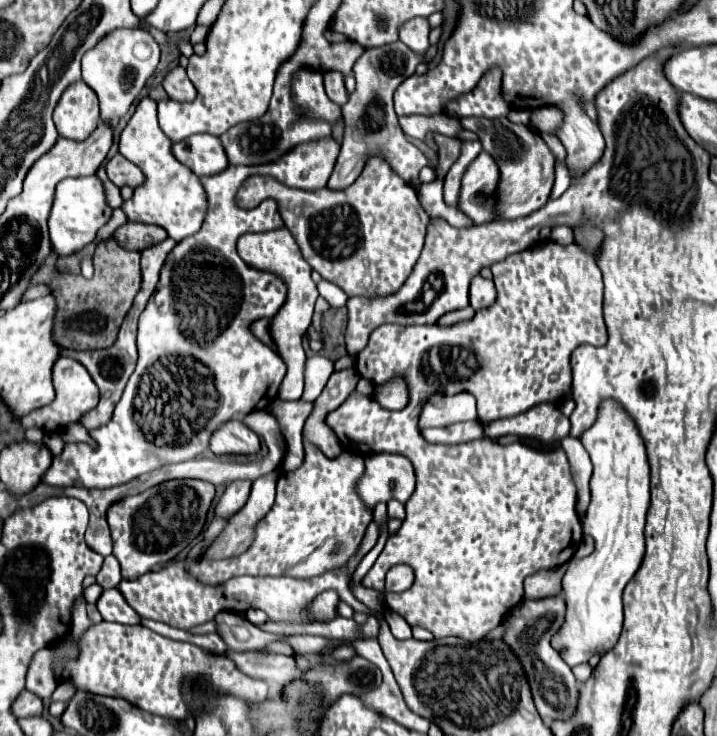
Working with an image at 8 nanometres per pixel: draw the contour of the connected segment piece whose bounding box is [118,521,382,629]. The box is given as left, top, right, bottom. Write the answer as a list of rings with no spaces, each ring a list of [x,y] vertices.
[[[372,521],[368,525],[368,533],[362,541],[360,551],[348,561],[348,565],[344,569],[335,569],[324,573],[324,577],[314,577],[314,579],[280,577],[280,579],[268,579],[268,581],[230,581],[228,585],[216,589],[216,587],[208,587],[196,579],[192,579],[192,575],[188,575],[188,571],[184,569],[184,563],[178,559],[178,561],[172,561],[168,567],[164,567],[160,571],[150,571],[134,581],[124,579],[124,581],[120,581],[118,589],[124,595],[124,599],[128,601],[128,605],[140,617],[162,621],[162,623],[168,623],[178,629],[192,629],[196,625],[212,621],[220,611],[244,613],[248,609],[262,609],[270,617],[270,621],[310,621],[304,611],[306,605],[316,595],[320,595],[322,591],[328,591],[328,589],[334,589],[344,603],[354,605],[354,611],[374,615],[372,609],[360,605],[360,601],[356,601],[352,597],[352,593],[348,591],[348,578],[356,570],[361,559],[376,545],[376,541],[380,537],[380,527],[382,527],[382,523]]]

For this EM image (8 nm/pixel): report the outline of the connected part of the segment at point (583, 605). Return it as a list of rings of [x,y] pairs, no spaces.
[[[602,401],[596,423],[580,435],[580,441],[594,465],[594,475],[590,479],[592,499],[582,527],[594,537],[596,547],[588,557],[570,559],[562,577],[562,593],[568,609],[564,625],[552,637],[552,647],[570,667],[586,663],[592,655],[604,655],[618,643],[622,631],[622,591],[638,571],[644,557],[644,523],[650,505],[650,469],[646,461],[644,441],[638,435],[634,421],[620,409],[620,405],[616,405],[616,401]]]

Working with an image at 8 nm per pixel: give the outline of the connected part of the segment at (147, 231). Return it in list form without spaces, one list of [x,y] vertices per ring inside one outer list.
[[[128,221],[122,227],[116,229],[114,237],[124,245],[126,249],[142,251],[150,245],[156,245],[168,237],[168,233],[160,225],[146,225],[146,223],[134,223]]]

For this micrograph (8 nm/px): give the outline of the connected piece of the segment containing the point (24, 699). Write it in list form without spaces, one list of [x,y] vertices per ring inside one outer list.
[[[30,691],[20,693],[20,697],[14,701],[12,705],[12,713],[20,719],[20,717],[34,717],[34,715],[42,715],[44,707],[42,707],[42,699]]]

